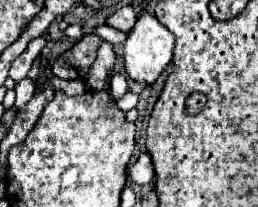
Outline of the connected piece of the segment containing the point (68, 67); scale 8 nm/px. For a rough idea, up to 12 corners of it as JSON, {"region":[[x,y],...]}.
{"region":[[86,35],[50,67],[62,79],[82,79],[98,43]]}

